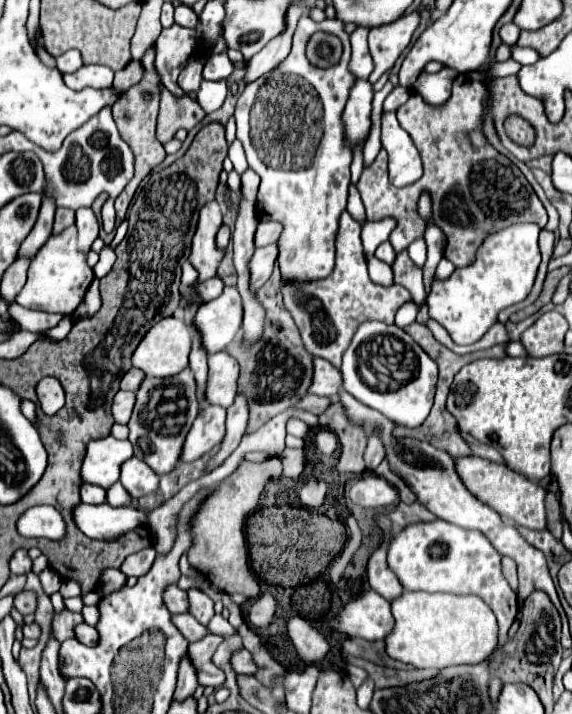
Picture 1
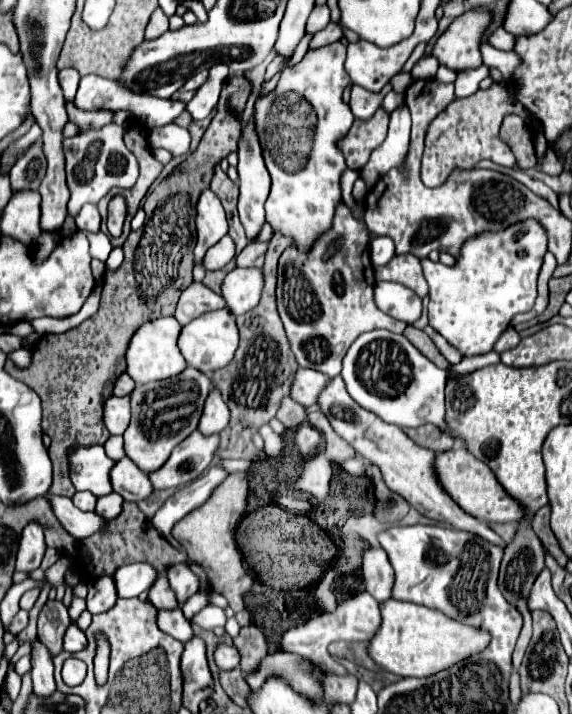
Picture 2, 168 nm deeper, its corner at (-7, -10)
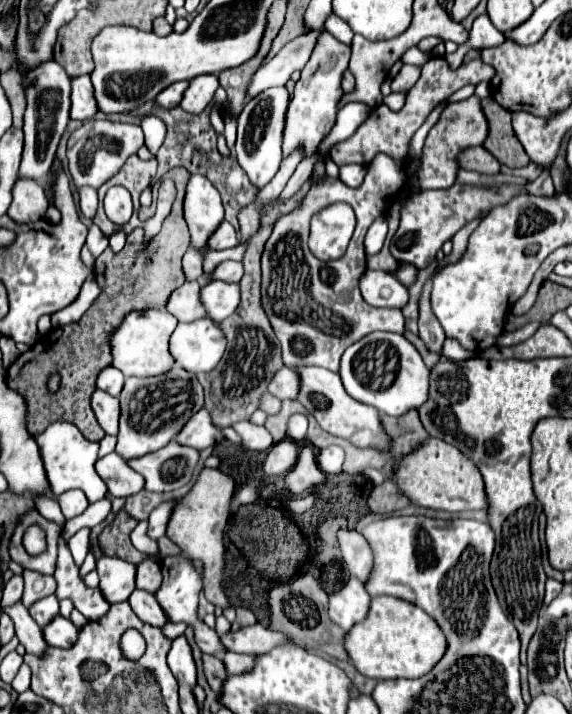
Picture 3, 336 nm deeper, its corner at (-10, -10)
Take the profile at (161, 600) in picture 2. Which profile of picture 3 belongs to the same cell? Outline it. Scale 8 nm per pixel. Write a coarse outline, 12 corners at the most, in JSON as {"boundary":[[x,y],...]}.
{"boundary":[[154,560],[136,564],[136,588],[158,590],[160,564]]}

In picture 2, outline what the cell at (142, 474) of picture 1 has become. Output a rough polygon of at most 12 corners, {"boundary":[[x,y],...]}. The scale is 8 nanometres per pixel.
{"boundary":[[129,458],[111,470],[113,490],[129,502],[153,494],[149,476]]}

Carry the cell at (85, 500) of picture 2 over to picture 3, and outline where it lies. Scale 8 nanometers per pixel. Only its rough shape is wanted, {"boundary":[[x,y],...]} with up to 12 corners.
{"boundary":[[82,490],[60,494],[60,510],[70,520],[88,508]]}

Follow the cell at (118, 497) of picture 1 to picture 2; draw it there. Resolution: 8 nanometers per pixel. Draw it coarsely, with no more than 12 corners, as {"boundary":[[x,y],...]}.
{"boundary":[[117,492],[99,498],[95,508],[107,520],[123,512],[123,498]]}

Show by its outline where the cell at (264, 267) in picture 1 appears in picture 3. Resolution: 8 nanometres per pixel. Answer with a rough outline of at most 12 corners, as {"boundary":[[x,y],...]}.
{"boundary":[[210,282],[200,302],[212,322],[238,306],[238,284]]}

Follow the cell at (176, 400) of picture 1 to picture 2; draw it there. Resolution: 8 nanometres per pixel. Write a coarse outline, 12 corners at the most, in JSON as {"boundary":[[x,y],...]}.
{"boundary":[[211,380],[137,386],[125,454],[147,474],[199,426]]}

